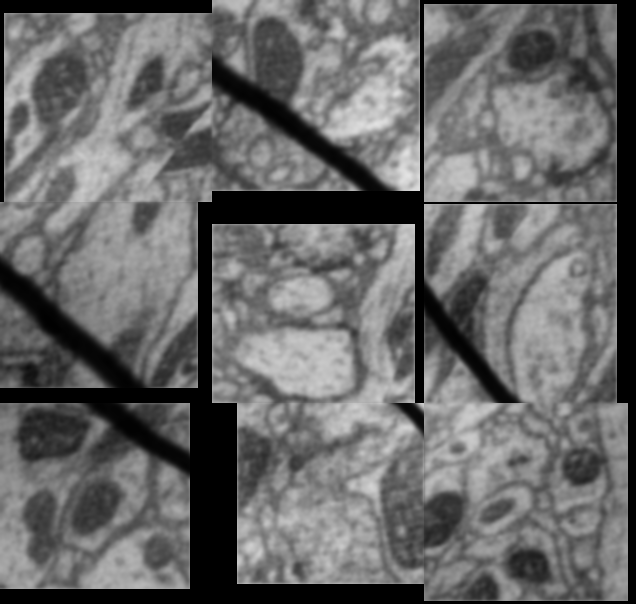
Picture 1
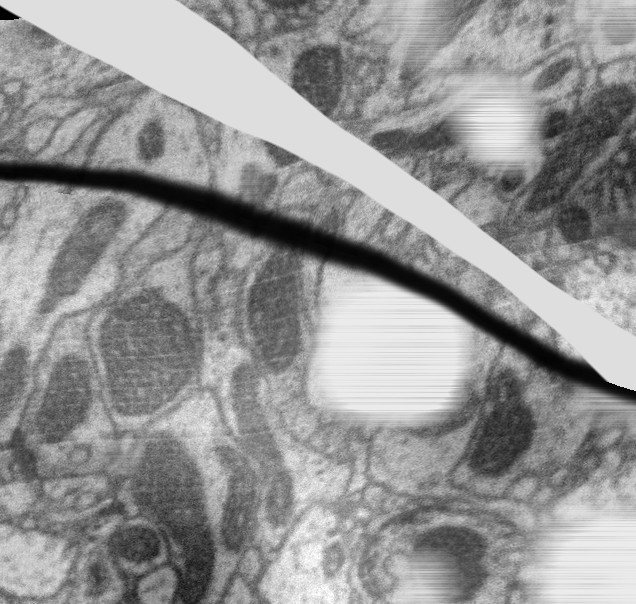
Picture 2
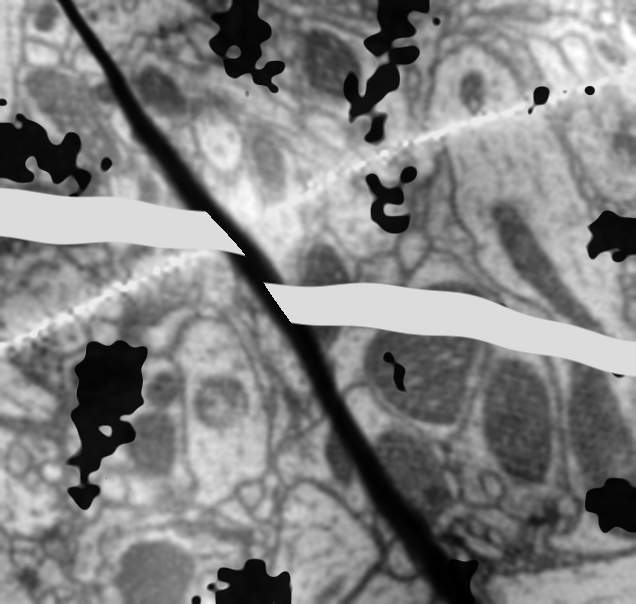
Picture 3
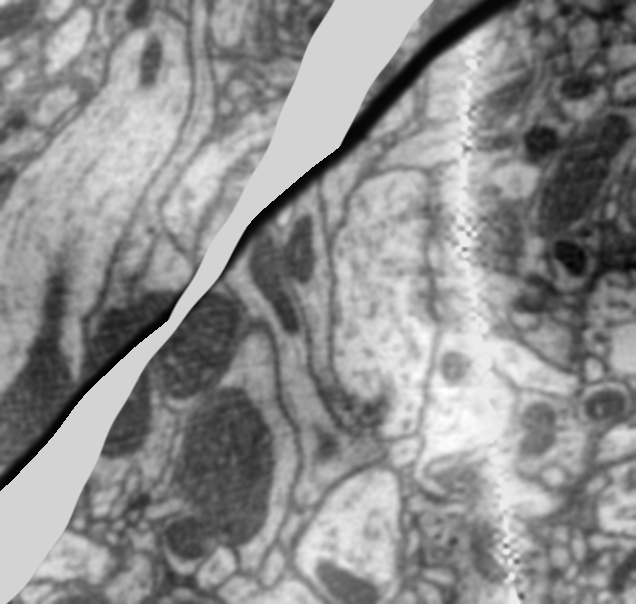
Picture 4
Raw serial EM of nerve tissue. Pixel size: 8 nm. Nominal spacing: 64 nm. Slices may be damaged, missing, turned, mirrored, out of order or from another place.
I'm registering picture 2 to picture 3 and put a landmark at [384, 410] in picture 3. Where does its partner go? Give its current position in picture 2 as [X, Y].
[174, 409]

